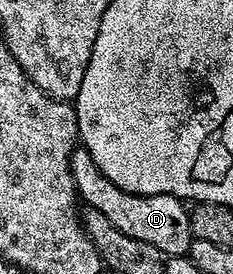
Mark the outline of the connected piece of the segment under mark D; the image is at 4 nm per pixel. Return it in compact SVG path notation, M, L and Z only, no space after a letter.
M84 148L74 149L69 160L71 176L75 180L78 199L88 209L103 212L119 232L135 240L143 240L143 244L151 244L151 248L159 248L159 252L170 258L188 255L189 246L194 240L193 229L189 223L189 210L186 203L170 194L128 194L103 177L99 168L91 160Z

